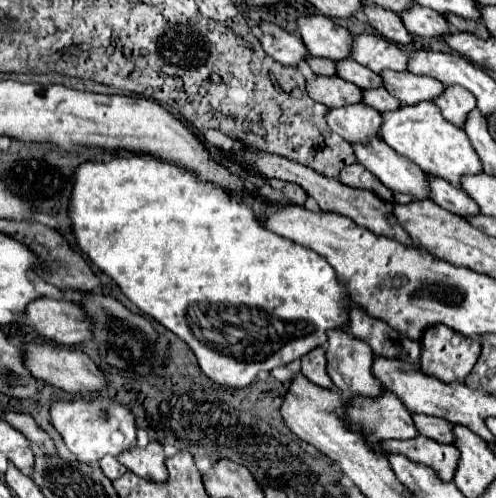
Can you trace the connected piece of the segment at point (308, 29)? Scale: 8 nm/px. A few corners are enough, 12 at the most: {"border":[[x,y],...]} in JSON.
{"border":[[300,17],[312,57],[350,57],[354,35],[328,17]]}

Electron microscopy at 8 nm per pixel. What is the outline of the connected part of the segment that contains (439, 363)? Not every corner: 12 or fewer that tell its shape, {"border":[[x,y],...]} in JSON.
{"border":[[442,323],[420,339],[422,371],[444,383],[464,379],[480,355]]}

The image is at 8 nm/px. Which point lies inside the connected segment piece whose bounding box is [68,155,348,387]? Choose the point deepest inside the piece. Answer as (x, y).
(246, 300)

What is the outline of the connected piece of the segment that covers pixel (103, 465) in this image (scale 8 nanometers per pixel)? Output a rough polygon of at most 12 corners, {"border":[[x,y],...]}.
{"border":[[112,455],[100,461],[100,469],[110,481],[126,473],[126,467]]}

